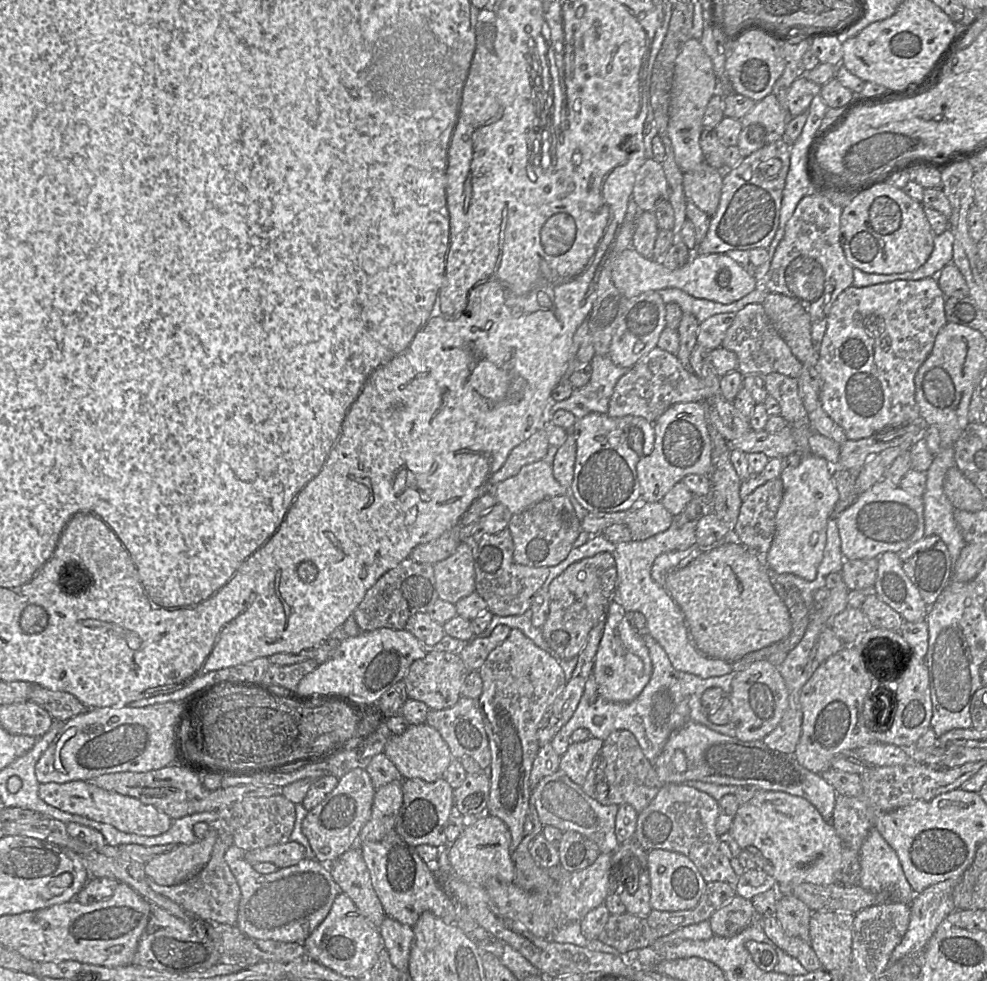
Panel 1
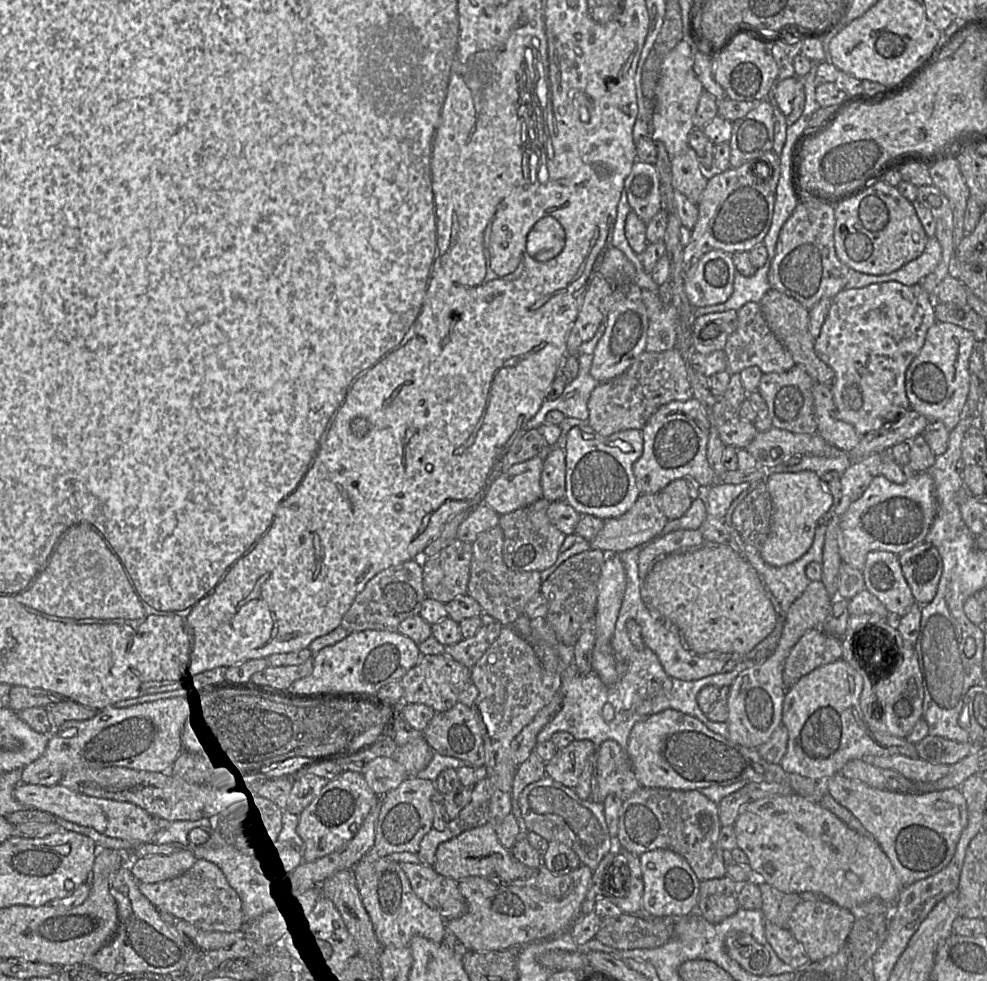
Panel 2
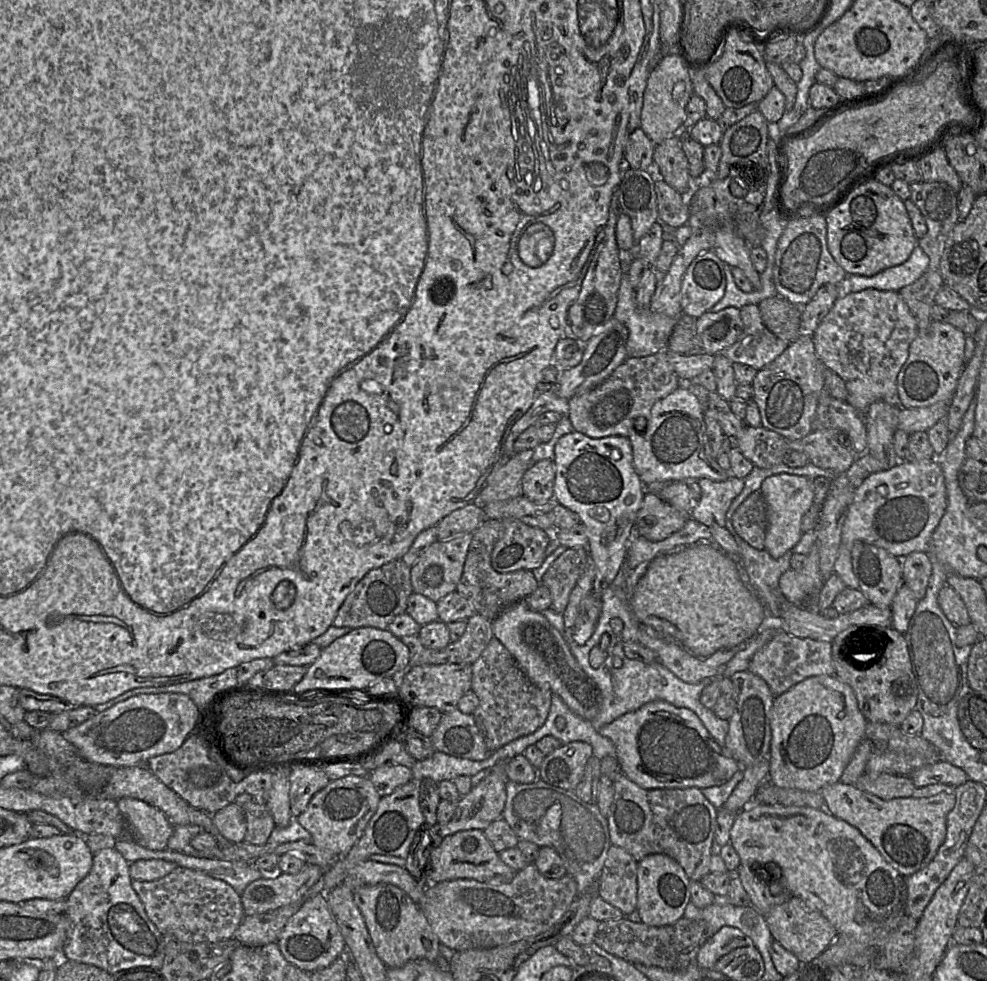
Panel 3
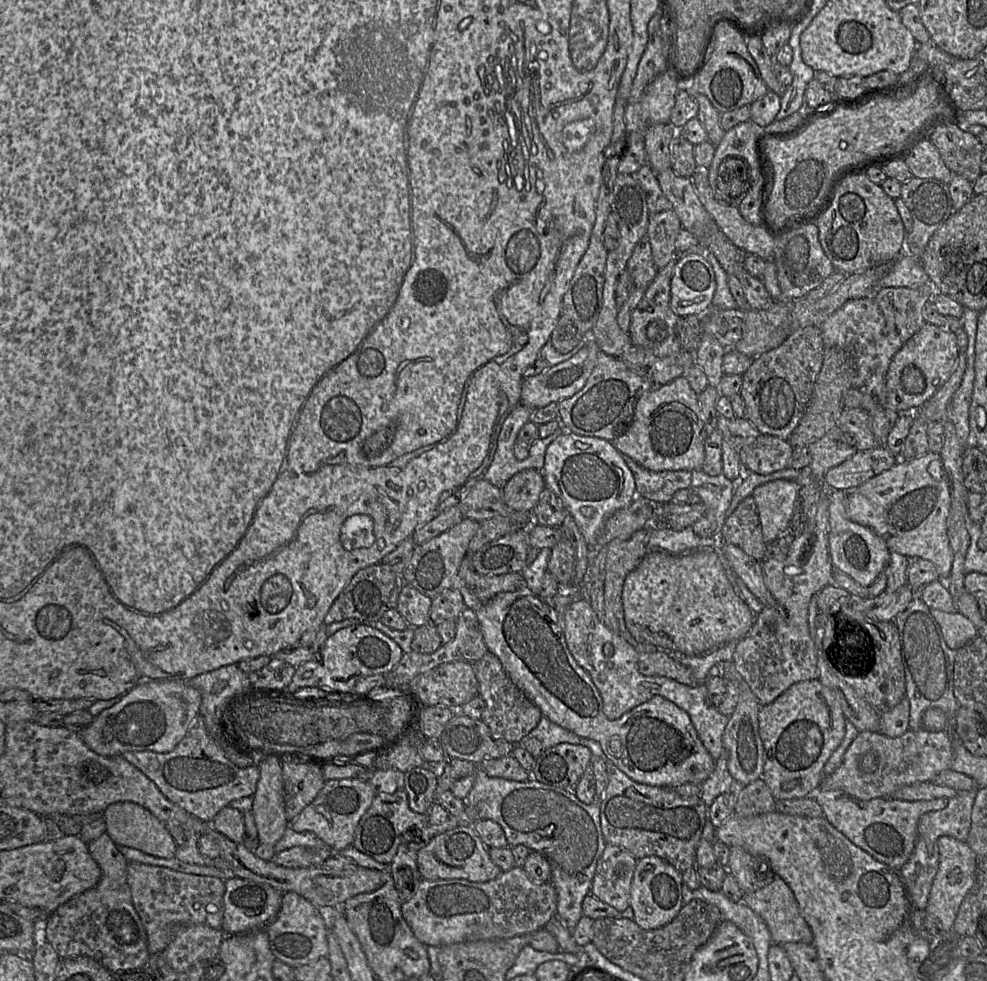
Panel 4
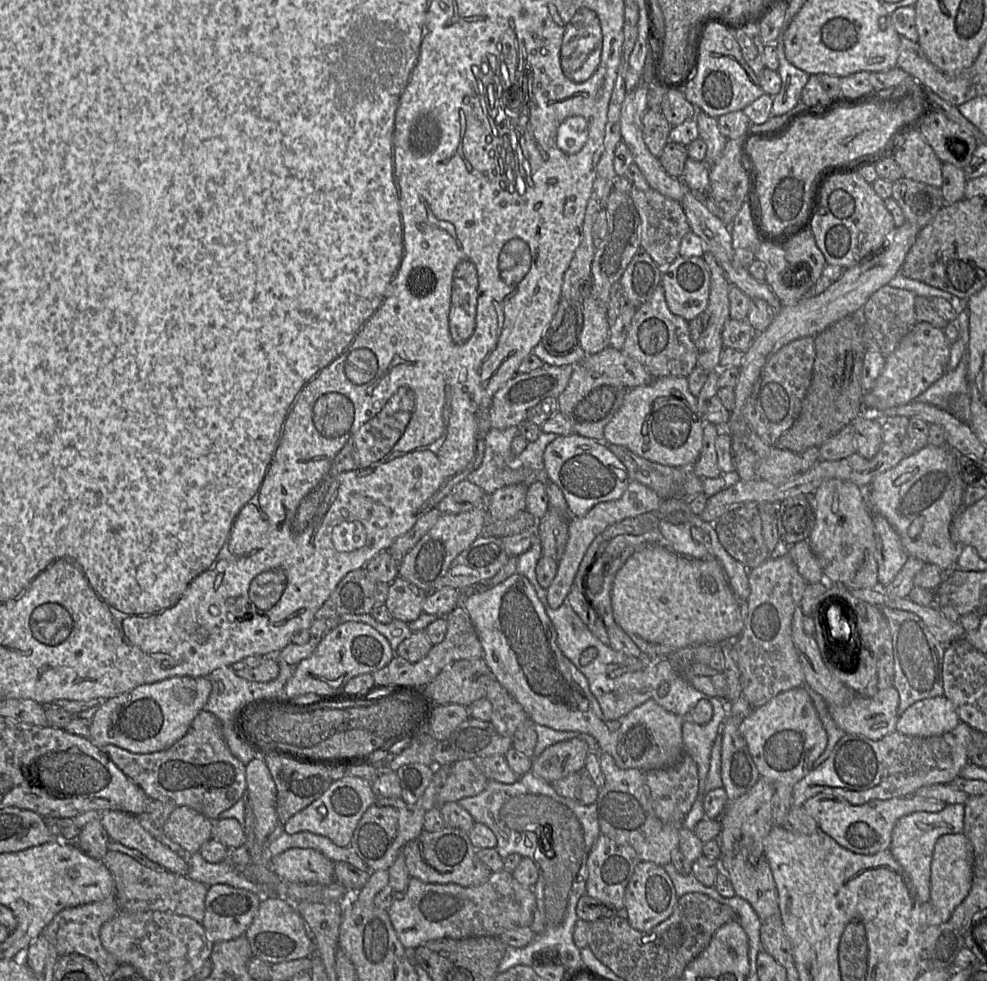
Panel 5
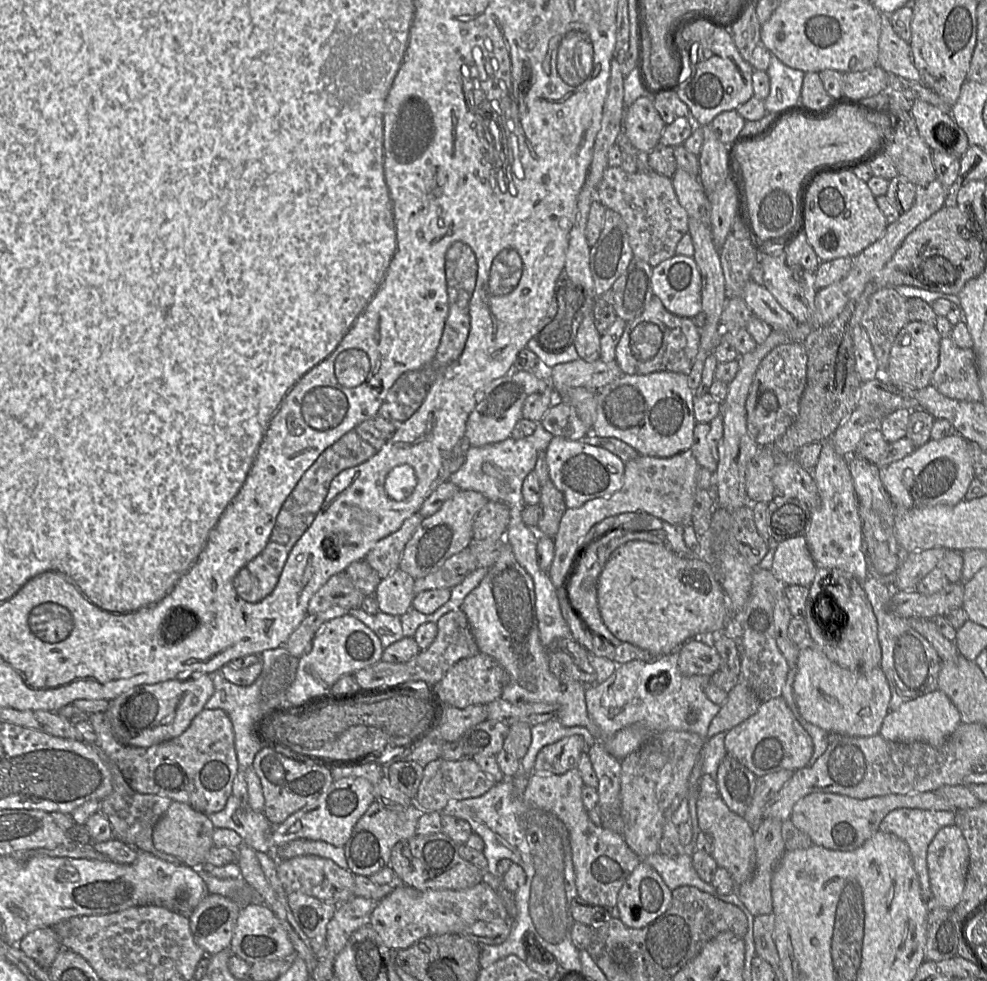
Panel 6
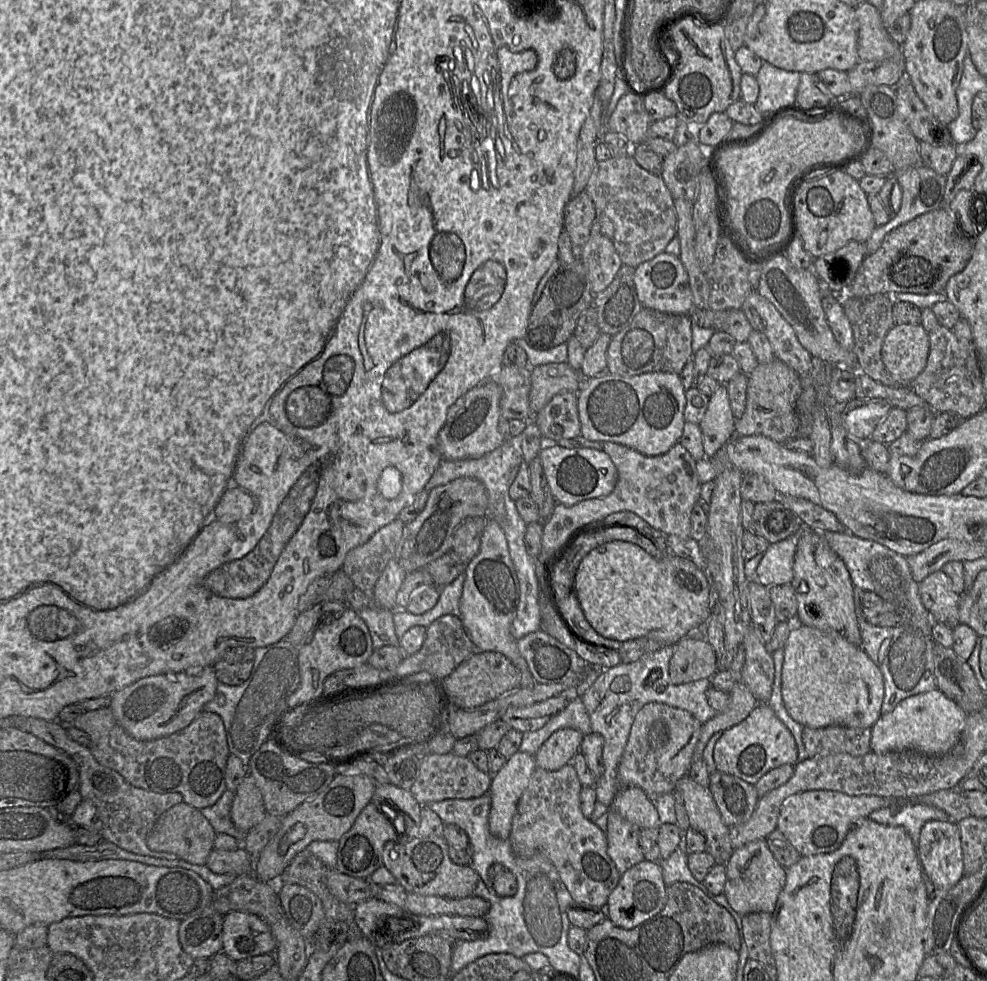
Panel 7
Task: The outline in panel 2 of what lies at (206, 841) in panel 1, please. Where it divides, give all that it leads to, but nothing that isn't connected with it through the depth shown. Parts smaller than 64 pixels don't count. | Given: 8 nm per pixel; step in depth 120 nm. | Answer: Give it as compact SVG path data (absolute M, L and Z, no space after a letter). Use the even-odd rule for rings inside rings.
M187 848L170 855L134 859L130 870L138 882L157 883L180 876L196 861L192 848Z

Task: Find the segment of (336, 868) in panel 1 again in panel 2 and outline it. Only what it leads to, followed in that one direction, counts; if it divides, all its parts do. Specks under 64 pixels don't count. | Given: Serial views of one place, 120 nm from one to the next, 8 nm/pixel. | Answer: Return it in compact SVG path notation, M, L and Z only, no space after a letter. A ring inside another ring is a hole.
M353 869L335 873L323 882L322 888L323 895L334 903L357 943L358 956L365 960L379 958L383 947L361 900Z

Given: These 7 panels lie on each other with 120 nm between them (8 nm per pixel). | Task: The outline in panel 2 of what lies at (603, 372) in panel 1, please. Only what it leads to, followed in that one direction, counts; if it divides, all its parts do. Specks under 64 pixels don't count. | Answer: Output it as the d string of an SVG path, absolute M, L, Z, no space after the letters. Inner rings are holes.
M592 354L577 356L579 372L576 379L567 383L562 395L555 400L546 399L539 411L528 421L525 429L531 430L540 427L545 416L552 410L562 412L566 417L577 418L587 422L589 417L588 400L592 391L599 383L591 376Z

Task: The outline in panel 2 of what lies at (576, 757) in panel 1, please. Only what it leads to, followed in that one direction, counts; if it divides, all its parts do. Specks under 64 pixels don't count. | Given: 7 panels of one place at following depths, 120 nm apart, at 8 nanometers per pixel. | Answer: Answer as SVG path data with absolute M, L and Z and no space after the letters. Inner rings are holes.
M574 740L567 747L558 749L545 765L546 776L575 788L585 769L588 757L596 750L591 740Z

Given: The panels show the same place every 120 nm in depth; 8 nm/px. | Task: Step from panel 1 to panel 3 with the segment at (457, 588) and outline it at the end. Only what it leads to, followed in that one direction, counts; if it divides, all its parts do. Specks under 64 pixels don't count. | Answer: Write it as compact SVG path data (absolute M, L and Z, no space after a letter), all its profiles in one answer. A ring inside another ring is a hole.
M466 533L451 539L438 540L425 548L411 566L413 591L424 595L435 603L447 594L456 591L472 538L473 533Z

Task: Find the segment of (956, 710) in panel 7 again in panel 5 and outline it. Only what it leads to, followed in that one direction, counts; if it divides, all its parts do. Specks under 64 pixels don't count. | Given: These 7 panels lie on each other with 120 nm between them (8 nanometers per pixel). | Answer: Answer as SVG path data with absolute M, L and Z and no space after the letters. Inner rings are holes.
M943 695L909 706L899 716L896 731L910 736L932 737L951 731L960 722L953 704Z

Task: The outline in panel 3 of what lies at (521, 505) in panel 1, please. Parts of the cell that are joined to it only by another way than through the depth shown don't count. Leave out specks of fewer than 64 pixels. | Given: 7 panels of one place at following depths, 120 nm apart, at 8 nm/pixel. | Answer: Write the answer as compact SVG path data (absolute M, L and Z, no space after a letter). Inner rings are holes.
M528 449L504 459L488 476L473 504L483 508L488 503L523 495L522 477L533 465L533 450Z

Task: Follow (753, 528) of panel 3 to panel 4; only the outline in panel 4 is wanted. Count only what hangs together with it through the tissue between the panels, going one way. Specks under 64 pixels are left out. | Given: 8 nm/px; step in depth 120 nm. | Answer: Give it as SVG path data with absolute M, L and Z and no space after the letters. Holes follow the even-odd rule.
M751 495L743 499L734 512L725 518L719 538L723 543L739 547L750 557L763 560L766 543L757 506Z

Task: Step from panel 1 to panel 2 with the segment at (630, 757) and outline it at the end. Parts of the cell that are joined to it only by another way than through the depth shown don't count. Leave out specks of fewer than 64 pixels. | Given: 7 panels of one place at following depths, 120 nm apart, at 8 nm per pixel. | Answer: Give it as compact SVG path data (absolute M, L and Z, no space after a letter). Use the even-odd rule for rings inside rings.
M606 740L599 747L598 752L598 802L614 794L625 801L636 791L641 789L637 780L631 759L626 751L615 740Z

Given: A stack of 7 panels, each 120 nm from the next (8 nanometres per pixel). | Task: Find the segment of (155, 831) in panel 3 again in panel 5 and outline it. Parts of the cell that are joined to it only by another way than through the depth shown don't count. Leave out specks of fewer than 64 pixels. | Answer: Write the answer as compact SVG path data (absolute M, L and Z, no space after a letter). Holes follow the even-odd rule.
M108 810L101 812L100 820L111 840L138 850L173 874L187 876L188 863L147 832L135 815Z

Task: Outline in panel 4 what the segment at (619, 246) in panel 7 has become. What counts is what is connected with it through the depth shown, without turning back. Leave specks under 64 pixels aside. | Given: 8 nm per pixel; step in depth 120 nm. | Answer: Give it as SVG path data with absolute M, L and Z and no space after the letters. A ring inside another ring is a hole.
M673 209L650 214L646 235L657 269L664 268L675 256L675 242L682 230L680 219Z

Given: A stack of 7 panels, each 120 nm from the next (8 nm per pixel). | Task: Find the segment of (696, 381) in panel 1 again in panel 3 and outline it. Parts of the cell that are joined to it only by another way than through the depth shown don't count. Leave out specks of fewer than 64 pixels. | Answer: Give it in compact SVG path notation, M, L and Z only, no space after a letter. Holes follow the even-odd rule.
M665 351L644 357L628 357L598 386L569 399L567 417L575 431L588 437L630 437L645 429L652 406L682 383Z

